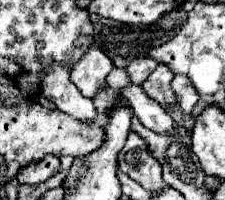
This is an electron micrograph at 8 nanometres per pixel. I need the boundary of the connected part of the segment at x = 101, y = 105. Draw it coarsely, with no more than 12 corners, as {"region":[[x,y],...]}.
{"region":[[101,90],[93,102],[99,114],[105,114],[115,102],[117,92]]}

